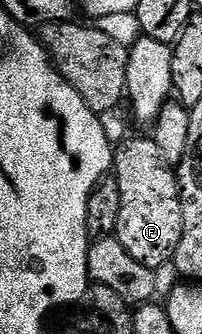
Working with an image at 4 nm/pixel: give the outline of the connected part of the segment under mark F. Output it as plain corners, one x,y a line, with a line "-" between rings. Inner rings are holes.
143,135
114,146
113,175
121,191
121,215
117,215
114,237
129,255
133,255
133,259
137,259
137,263
160,269
174,258
177,243
181,243
183,212
176,170
165,163
157,143
150,136

